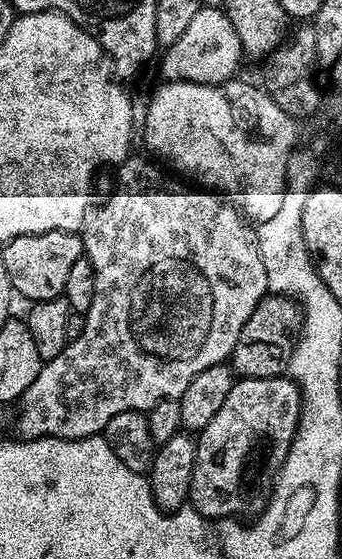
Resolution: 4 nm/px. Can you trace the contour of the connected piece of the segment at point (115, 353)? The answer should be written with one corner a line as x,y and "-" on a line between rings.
132,155
128,160
120,162
115,170
116,190
109,195
108,202
101,209
93,208
84,219
84,256
94,267
94,303
90,303
90,311
83,314
84,330
77,337
75,334
53,361
41,364
38,379
30,383
20,398
18,408
21,438
61,437
63,441
76,441
79,437
94,437
103,434
106,423
110,423
114,415
122,415
126,411
147,411
160,401
178,399
182,391
190,387
190,379
194,379
198,371
206,371
206,367
227,362
231,358
232,348
246,319
250,319
254,307
258,307
258,303
269,292
266,267
262,267
262,255
258,251
253,226
223,196
196,187
187,189
186,186
171,181
158,166
147,161
147,156
144,157

